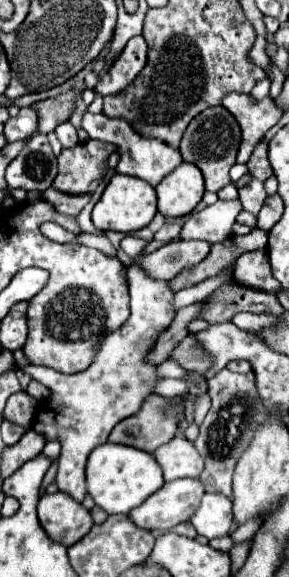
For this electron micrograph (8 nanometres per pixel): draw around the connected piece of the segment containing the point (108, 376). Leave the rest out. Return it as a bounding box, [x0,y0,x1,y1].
[22,263,176,501]

